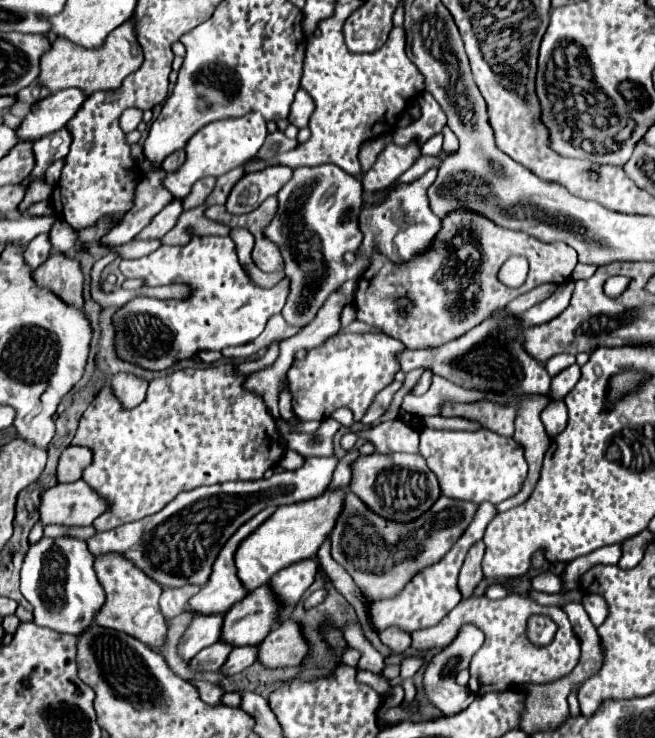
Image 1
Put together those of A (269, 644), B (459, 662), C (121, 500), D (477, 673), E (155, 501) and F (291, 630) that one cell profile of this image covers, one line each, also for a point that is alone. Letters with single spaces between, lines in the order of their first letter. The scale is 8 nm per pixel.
A F
B
C E
D

